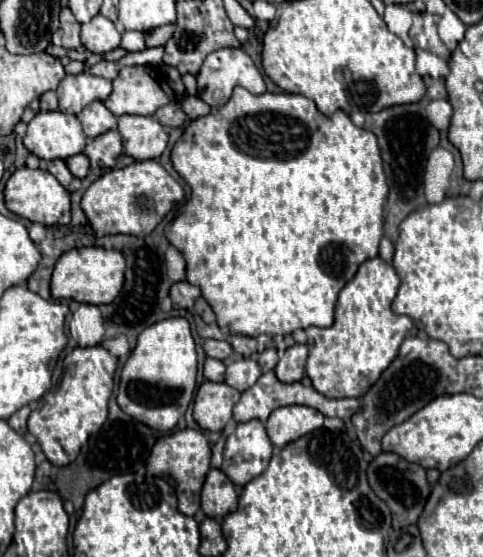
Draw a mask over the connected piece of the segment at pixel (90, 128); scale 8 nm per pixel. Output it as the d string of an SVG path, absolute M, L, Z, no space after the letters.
M101 100L91 102L87 108L83 108L83 112L77 114L77 118L83 124L83 132L89 138L101 136L103 132L109 132L109 130L117 130L117 118L105 108Z

